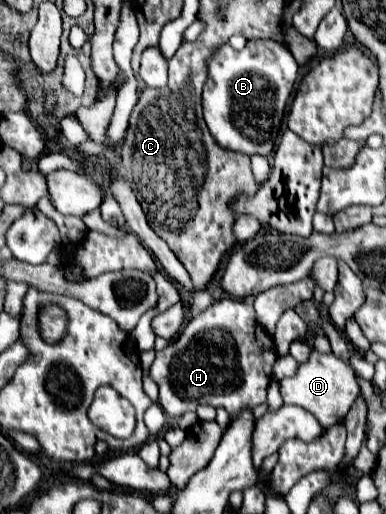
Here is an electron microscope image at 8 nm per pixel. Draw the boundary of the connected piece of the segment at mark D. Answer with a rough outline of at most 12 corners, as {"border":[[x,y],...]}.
{"border":[[312,351],[280,381],[286,405],[328,429],[344,421],[360,385],[346,361]]}

